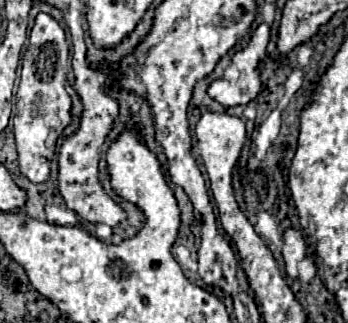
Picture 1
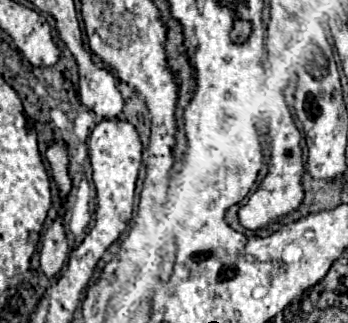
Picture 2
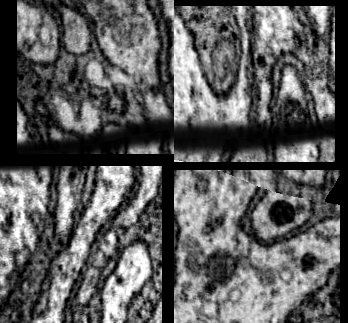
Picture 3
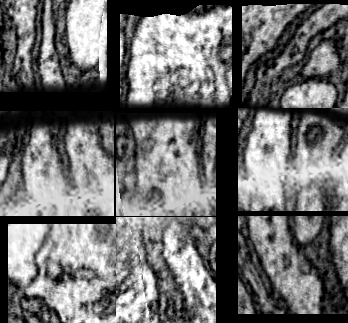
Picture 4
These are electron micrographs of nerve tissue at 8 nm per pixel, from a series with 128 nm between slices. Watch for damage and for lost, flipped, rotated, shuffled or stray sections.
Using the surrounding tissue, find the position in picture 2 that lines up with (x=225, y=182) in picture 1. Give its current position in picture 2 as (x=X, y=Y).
(x=116, y=191)

